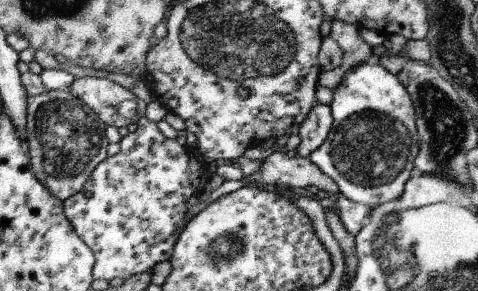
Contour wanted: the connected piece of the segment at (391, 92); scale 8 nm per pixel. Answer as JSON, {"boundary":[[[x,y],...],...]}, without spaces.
{"boundary":[[[375,59],[357,64],[349,72],[345,72],[341,82],[333,90],[328,105],[333,124],[323,144],[317,150],[313,150],[307,158],[335,182],[340,194],[353,202],[372,208],[375,204],[381,205],[399,198],[413,169],[413,160],[419,152],[415,112],[411,99],[399,80],[394,74],[389,74],[383,66],[379,66]]]}

